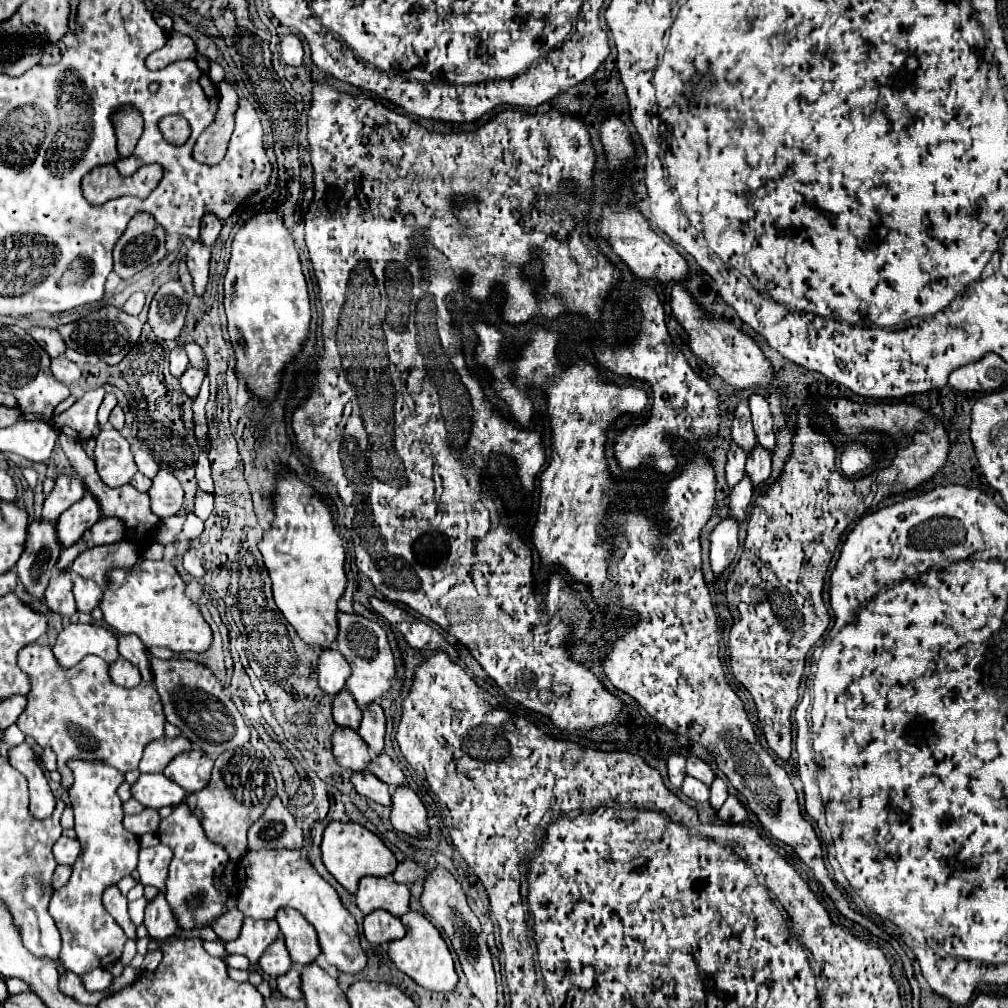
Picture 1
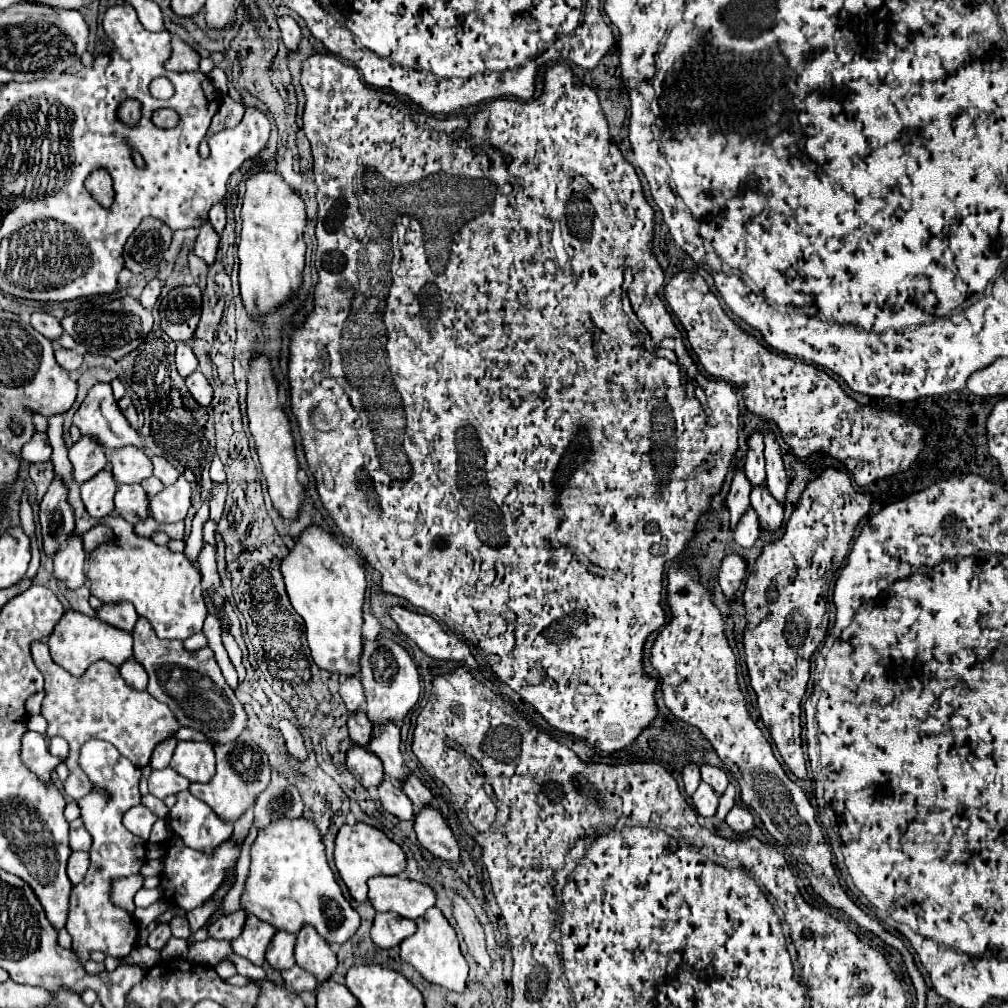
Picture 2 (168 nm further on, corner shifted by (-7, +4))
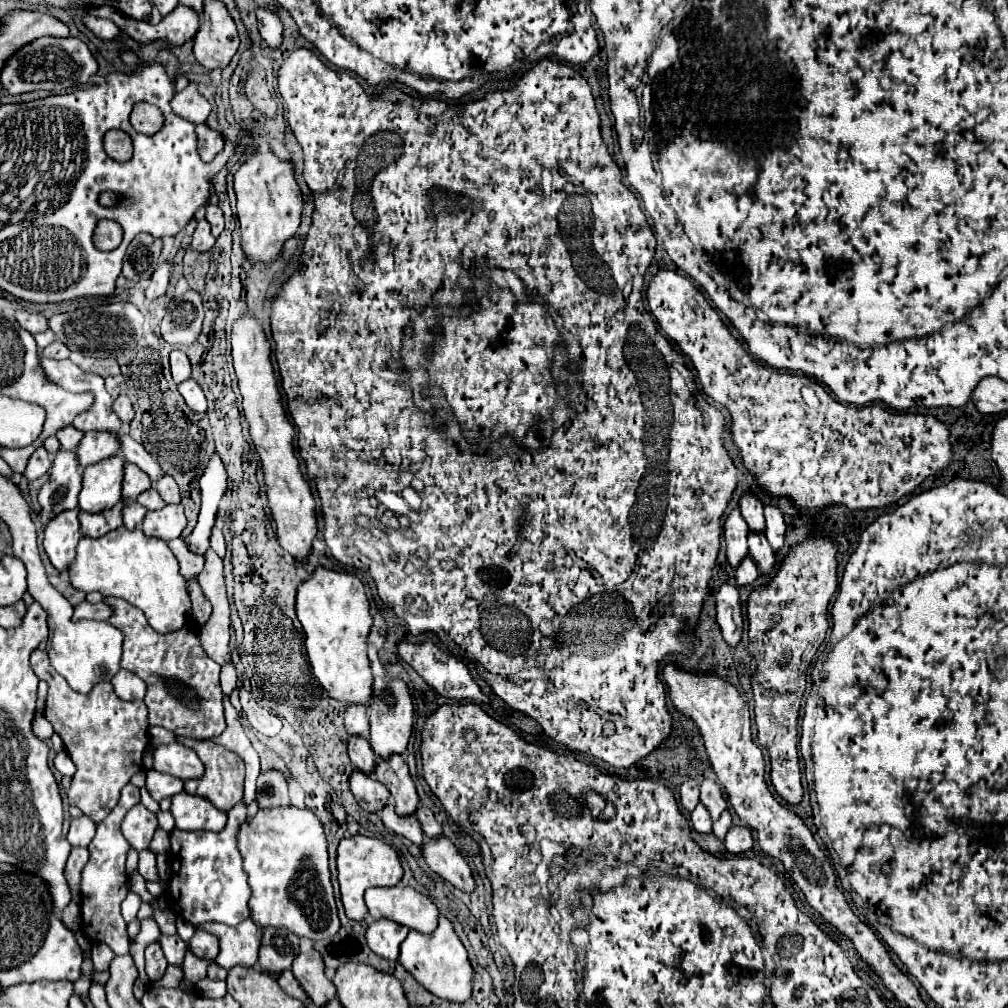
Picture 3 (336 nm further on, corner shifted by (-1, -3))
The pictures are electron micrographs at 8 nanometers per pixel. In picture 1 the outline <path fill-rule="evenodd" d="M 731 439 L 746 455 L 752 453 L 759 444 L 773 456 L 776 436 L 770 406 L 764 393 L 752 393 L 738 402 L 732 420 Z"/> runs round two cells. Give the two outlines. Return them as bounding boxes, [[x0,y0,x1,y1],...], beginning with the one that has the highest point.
[[746,393,776,456],[731,399,758,453]]

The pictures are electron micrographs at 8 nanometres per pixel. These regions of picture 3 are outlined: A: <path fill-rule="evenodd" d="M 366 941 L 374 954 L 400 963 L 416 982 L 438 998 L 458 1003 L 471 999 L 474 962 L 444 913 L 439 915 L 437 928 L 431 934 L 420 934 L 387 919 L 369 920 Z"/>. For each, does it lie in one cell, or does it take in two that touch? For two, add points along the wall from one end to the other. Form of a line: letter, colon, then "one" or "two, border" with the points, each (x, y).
A: two, border (410, 930), (399, 945), (397, 961)

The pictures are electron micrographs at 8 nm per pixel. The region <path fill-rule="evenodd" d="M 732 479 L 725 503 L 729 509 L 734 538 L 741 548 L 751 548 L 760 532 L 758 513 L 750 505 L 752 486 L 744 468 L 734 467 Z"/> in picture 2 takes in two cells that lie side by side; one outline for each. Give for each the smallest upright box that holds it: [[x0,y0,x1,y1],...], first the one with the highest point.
[[725,467,752,529],[733,504,760,548]]

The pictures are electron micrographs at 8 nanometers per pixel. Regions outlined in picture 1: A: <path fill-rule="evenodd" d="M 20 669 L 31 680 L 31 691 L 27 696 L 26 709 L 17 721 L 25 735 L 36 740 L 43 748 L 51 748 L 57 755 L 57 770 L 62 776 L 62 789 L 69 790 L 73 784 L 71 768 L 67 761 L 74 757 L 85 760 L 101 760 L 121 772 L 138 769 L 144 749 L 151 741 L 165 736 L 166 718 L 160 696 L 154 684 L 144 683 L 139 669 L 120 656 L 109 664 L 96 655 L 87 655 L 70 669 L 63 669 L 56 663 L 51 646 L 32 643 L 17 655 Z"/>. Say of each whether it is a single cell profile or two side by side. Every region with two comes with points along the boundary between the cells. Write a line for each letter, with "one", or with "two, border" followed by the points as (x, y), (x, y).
A: two, border (109, 664), (108, 674), (114, 683), (126, 687), (143, 683)

